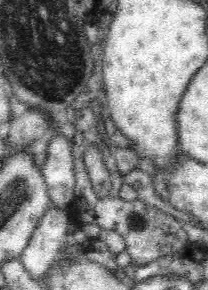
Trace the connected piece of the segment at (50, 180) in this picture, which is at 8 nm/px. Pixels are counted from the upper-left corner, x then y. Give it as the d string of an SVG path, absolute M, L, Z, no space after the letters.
M62 134L55 137L49 142L46 153L48 158L42 170L49 200L59 208L69 209L75 201L76 177L68 139Z

